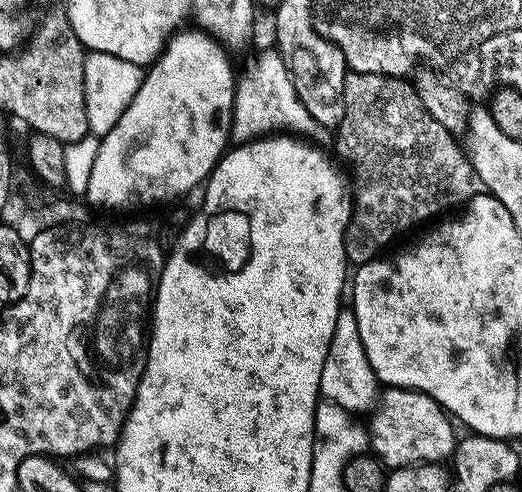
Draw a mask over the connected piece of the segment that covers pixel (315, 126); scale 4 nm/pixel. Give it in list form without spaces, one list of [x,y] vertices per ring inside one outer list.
[[[276,49],[262,52],[252,71],[239,76],[232,106],[231,138],[237,144],[251,143],[254,139],[263,139],[273,133],[291,133],[316,145],[331,144],[334,139],[333,132],[319,124],[299,100],[288,67]]]

